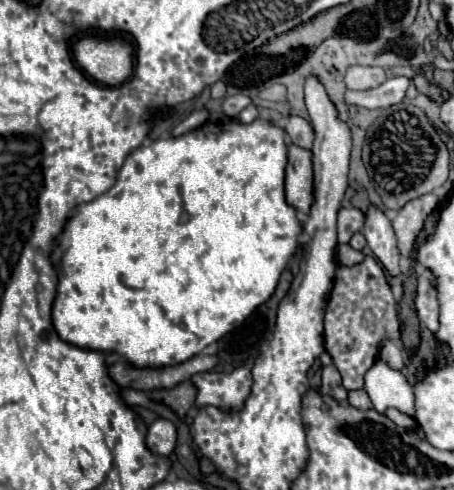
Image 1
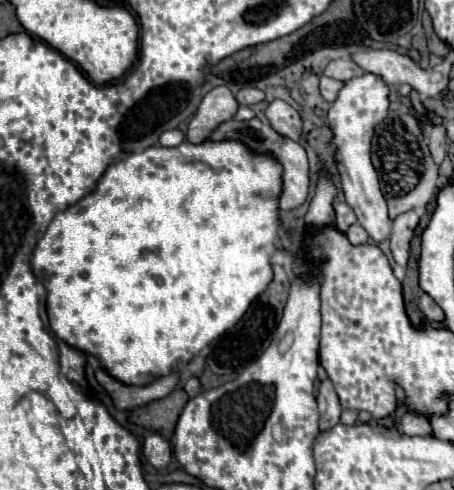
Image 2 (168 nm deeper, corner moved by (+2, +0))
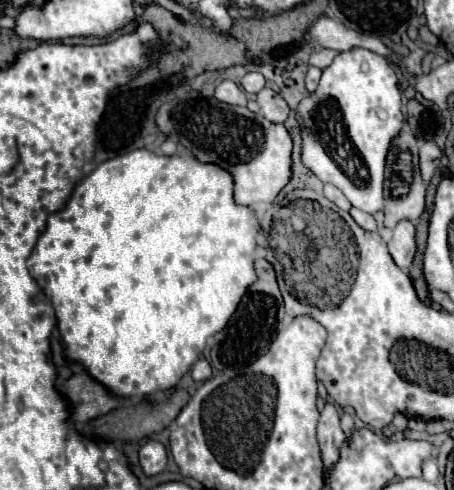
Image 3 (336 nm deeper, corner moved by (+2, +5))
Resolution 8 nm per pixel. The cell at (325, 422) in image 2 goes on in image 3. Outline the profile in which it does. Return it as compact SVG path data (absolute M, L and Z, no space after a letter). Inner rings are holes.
M326 404L318 422L318 444L326 464L334 464L338 458L338 448L344 442L346 434L340 428L340 416L336 404Z

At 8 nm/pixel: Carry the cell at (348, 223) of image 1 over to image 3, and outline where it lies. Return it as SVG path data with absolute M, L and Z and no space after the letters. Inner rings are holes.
M326 184L324 186L324 196L328 198L328 200L332 200L338 208L342 208L342 210L350 210L352 206L350 206L350 202L346 200L346 196L336 188L336 186L332 186L332 184Z

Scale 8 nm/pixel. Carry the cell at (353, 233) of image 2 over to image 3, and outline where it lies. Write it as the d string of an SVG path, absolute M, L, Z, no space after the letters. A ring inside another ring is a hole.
M352 208L352 210L350 210L350 216L356 220L356 224L358 224L360 228L364 228L364 230L368 230L368 232L374 232L374 230L376 230L376 222L374 222L374 218L372 218L370 214L366 214L366 212L358 210L358 208Z

